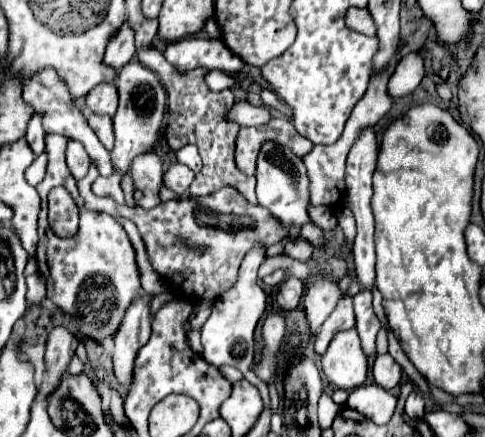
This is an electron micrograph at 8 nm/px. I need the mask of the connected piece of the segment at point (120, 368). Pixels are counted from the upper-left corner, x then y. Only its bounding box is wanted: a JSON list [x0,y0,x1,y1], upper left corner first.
[113,297,151,385]

